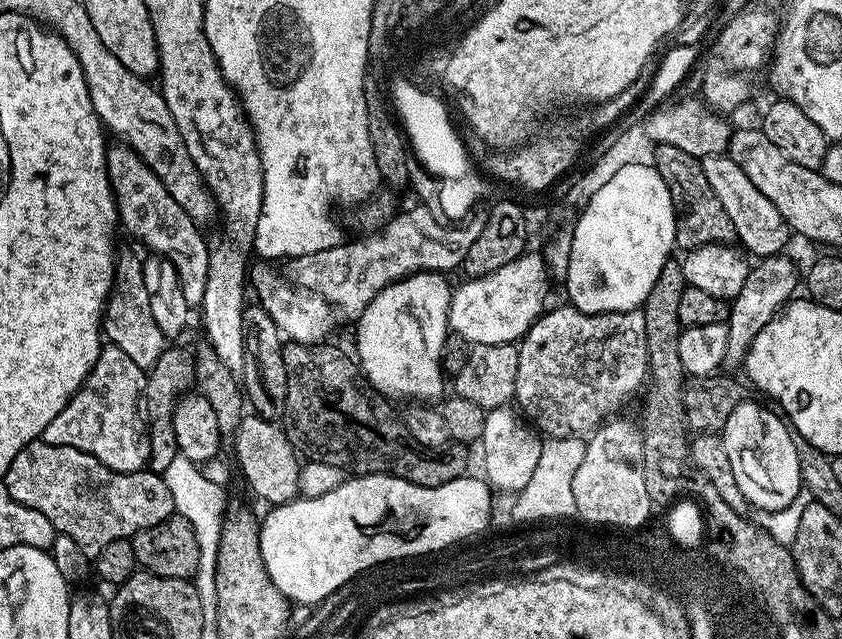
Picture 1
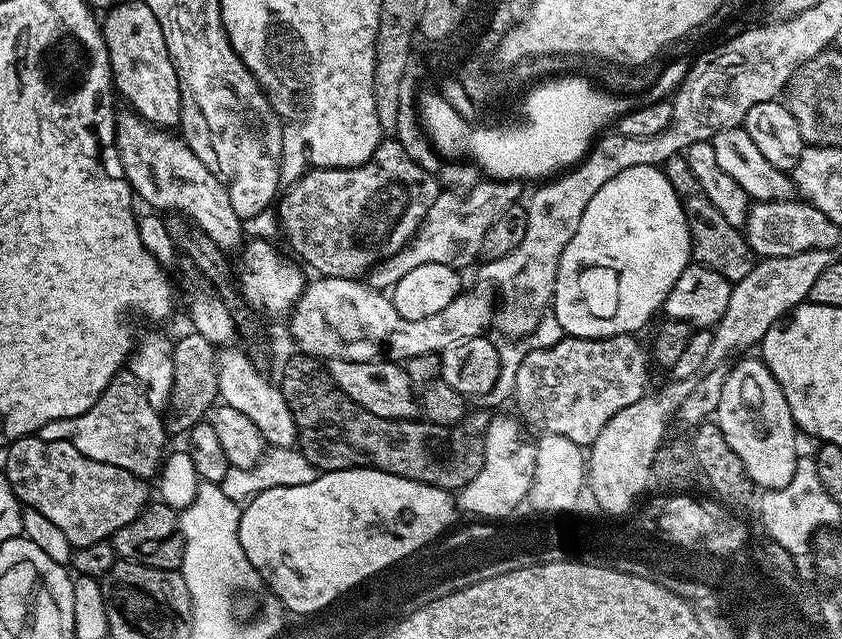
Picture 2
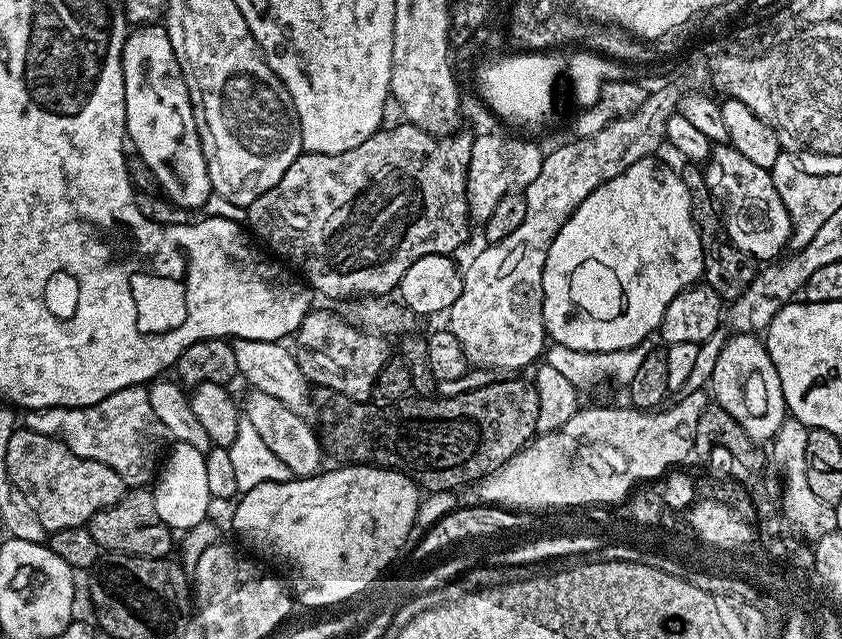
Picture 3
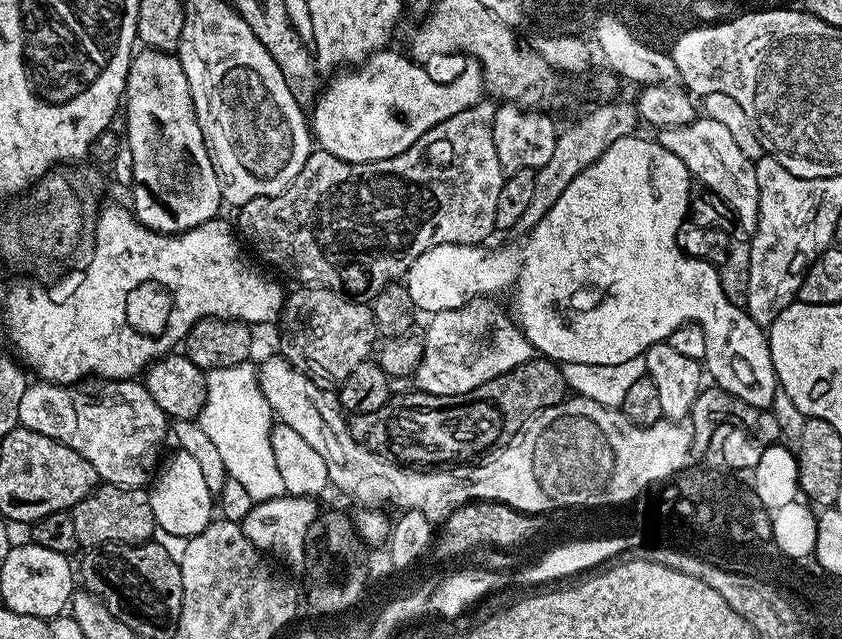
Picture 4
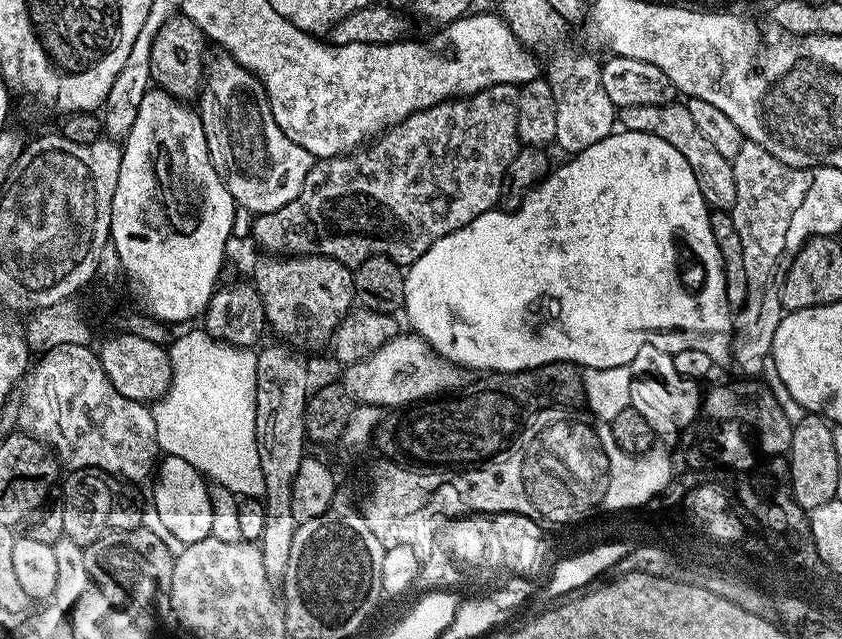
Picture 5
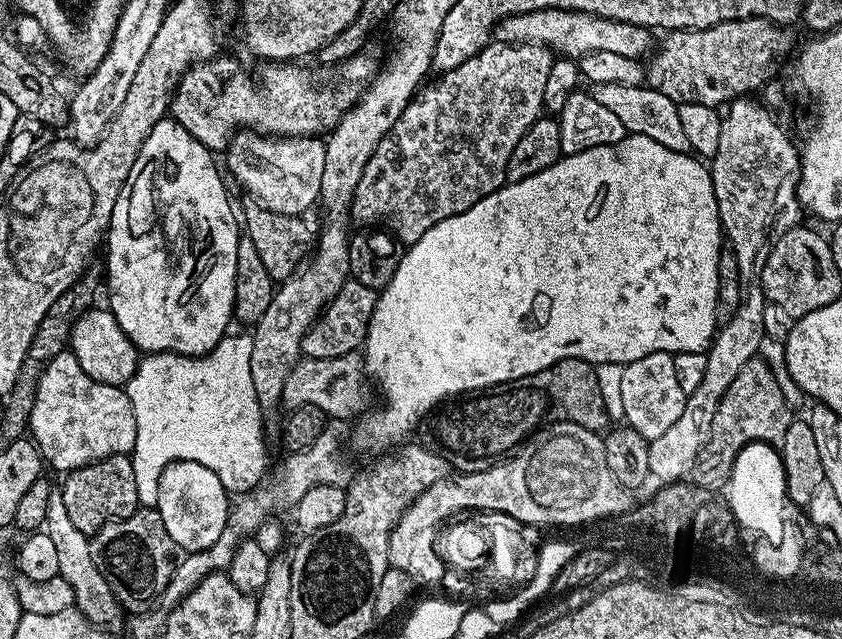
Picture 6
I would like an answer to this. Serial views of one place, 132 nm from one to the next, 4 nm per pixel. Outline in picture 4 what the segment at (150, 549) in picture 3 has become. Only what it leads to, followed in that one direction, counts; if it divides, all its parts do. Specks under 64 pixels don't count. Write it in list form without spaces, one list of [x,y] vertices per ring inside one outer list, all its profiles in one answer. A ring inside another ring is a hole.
[[[101,483],[89,496],[82,498],[71,508],[74,518],[74,534],[78,534],[78,545],[87,550],[102,544],[146,544],[157,535],[156,519],[152,509],[151,495],[144,488],[119,488],[113,484]]]

